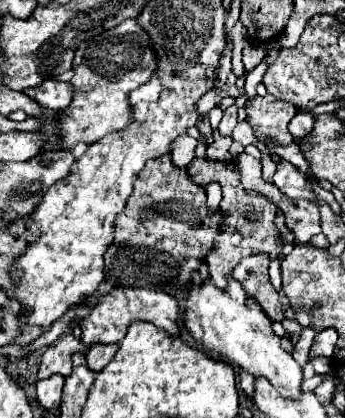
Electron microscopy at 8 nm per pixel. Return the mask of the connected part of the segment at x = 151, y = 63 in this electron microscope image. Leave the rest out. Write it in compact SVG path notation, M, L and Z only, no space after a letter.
M136 19L122 21L118 27L90 37L76 49L74 71L74 101L60 119L64 149L72 149L78 141L88 145L96 143L106 133L120 131L132 123L132 105L128 105L130 91L150 81L152 73L156 73L152 37L140 29Z

